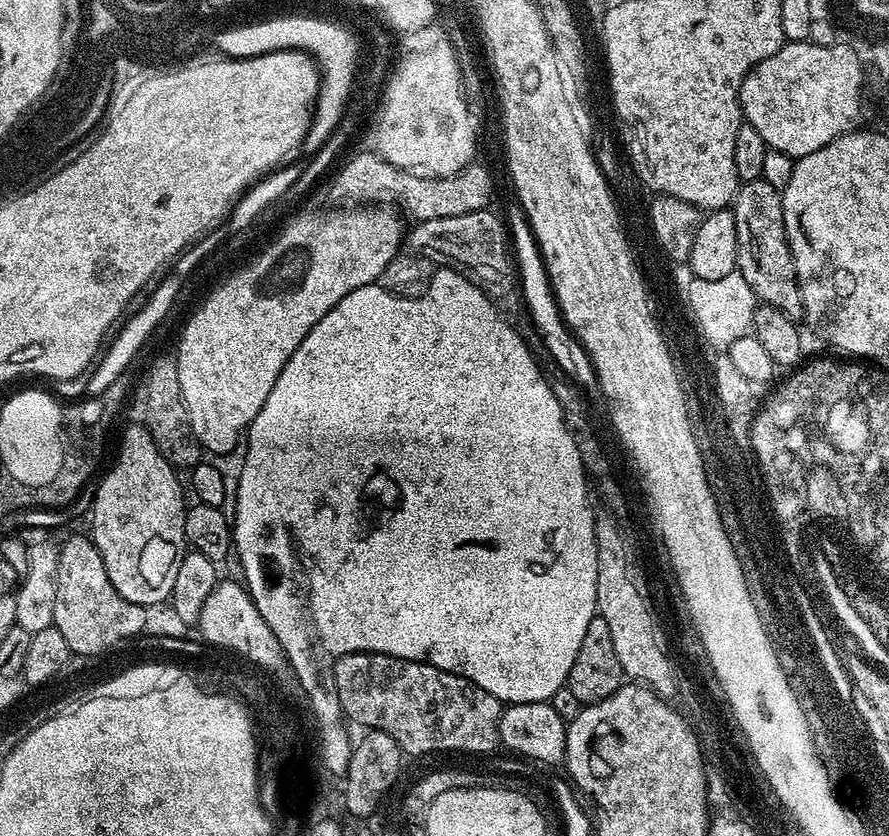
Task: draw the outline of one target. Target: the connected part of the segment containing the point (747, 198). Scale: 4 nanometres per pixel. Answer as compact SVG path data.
M762 178L746 180L736 190L736 199L730 205L734 226L738 230L738 254L736 267L746 278L750 290L754 290L757 301L782 310L793 318L803 317L804 303L788 235L784 229L781 189L770 186Z

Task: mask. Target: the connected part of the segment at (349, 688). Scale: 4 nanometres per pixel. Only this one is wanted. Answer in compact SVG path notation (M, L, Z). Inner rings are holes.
M355 652L340 656L332 667L334 686L338 690L340 711L348 720L355 717L365 724L379 725L392 732L409 751L429 748L465 748L468 753L492 752L500 744L499 718L502 702L482 686L458 674L438 670L424 660L394 658L377 652Z

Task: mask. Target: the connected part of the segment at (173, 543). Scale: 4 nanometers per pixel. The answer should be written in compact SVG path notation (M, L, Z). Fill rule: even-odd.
M143 423L132 424L124 432L120 440L120 449L116 452L116 465L95 485L95 496L92 499L92 532L90 539L96 543L98 554L102 554L102 562L106 566L106 574L110 574L110 582L114 582L114 590L126 598L126 602L134 602L151 606L169 599L174 590L174 578L178 578L178 566L182 566L182 558L186 551L184 538L184 492L180 489L180 480L176 477L177 469L159 452L154 438Z

